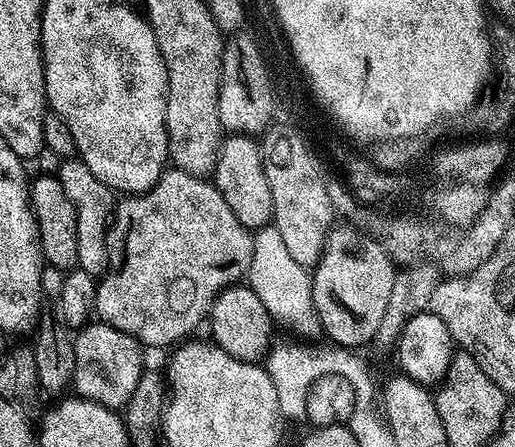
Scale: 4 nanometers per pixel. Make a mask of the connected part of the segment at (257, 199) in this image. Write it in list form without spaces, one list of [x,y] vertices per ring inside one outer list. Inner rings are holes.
[[[234,134],[225,137],[216,158],[214,185],[222,192],[222,200],[230,204],[230,212],[250,231],[258,231],[272,222],[272,197],[270,184],[266,184],[266,172],[260,155],[260,142],[255,137]]]

